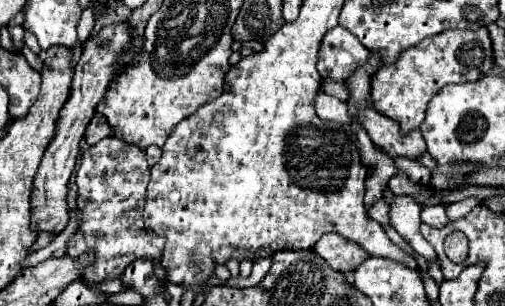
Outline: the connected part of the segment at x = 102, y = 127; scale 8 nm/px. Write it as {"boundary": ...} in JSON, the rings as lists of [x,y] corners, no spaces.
{"boundary":[[[95,114],[95,116],[91,118],[87,130],[85,130],[85,140],[87,140],[89,144],[97,144],[99,140],[103,140],[103,138],[107,138],[107,136],[111,136],[111,134],[113,134],[113,128],[109,126],[107,118],[103,118],[103,114]]]}

